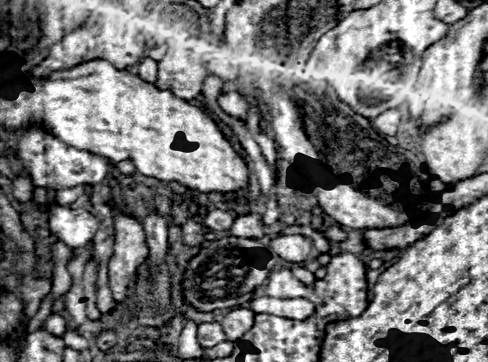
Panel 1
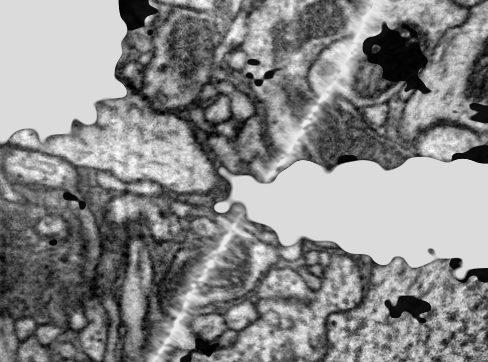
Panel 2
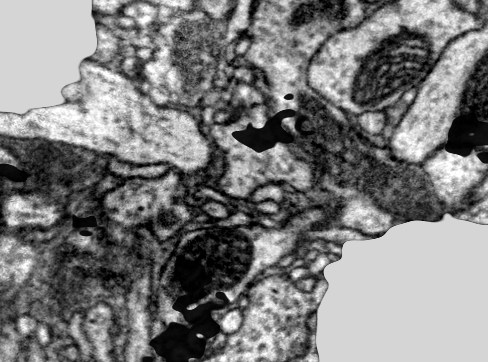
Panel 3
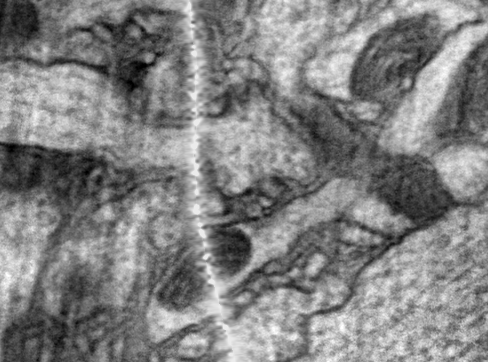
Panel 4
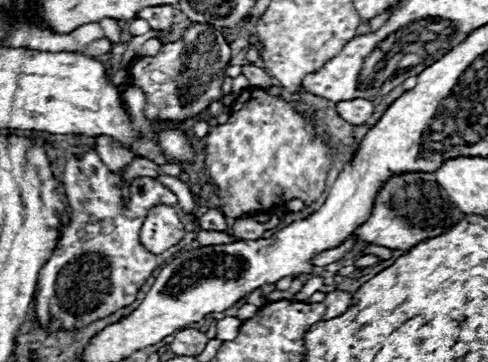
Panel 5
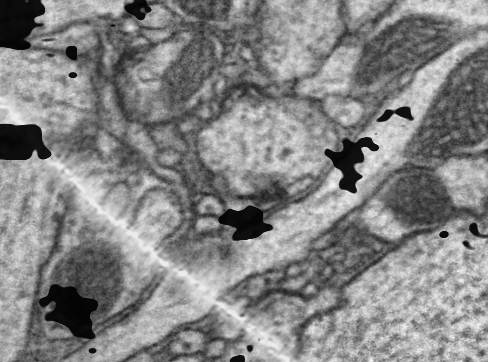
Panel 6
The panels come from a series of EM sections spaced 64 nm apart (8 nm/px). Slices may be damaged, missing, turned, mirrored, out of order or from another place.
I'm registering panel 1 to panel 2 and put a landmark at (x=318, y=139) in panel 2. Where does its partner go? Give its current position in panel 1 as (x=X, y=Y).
(x=319, y=148)

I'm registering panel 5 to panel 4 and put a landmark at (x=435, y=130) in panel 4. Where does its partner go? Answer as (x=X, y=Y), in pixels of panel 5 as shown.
(x=431, y=137)

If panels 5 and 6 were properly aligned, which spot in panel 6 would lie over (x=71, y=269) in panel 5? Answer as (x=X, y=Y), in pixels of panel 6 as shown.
(x=73, y=270)

